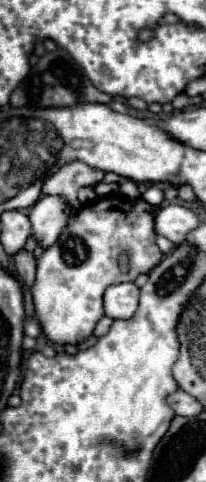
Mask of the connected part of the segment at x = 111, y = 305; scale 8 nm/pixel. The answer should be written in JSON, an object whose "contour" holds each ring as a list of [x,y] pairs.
{"contour":[[[135,283],[111,285],[105,291],[105,315],[111,319],[129,319],[139,305],[139,287]]]}

